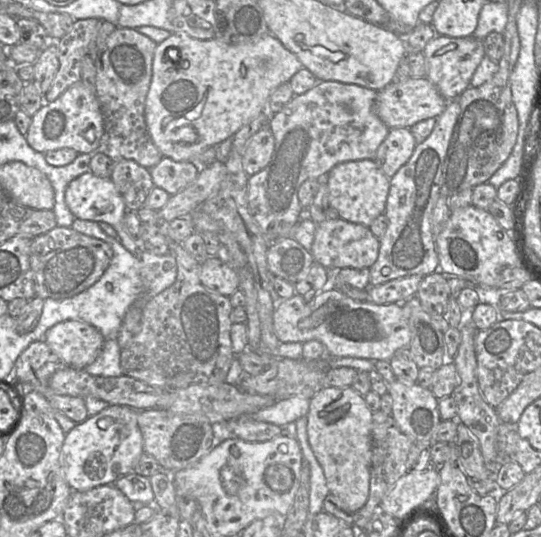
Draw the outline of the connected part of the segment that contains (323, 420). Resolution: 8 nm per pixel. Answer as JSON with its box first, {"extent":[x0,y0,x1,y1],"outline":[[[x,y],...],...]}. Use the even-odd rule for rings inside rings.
{"extent":[307,387,372,511],"outline":[[[327,387],[310,399],[307,435],[311,449],[321,465],[329,492],[352,511],[367,501],[372,460],[372,414],[364,396],[350,387]]]}

